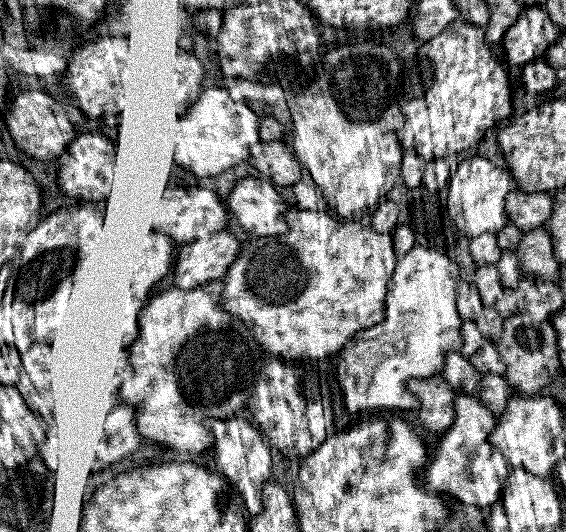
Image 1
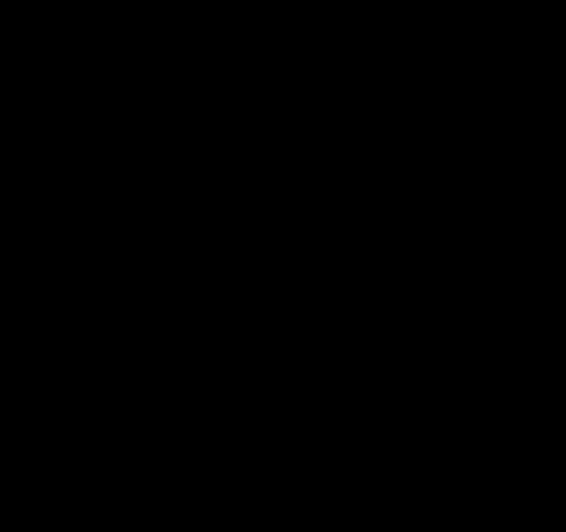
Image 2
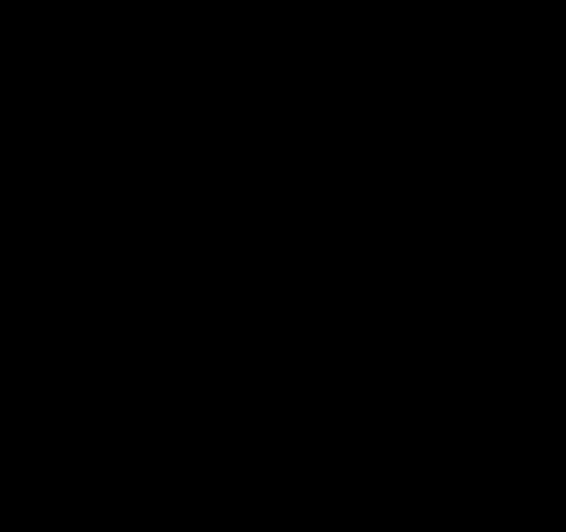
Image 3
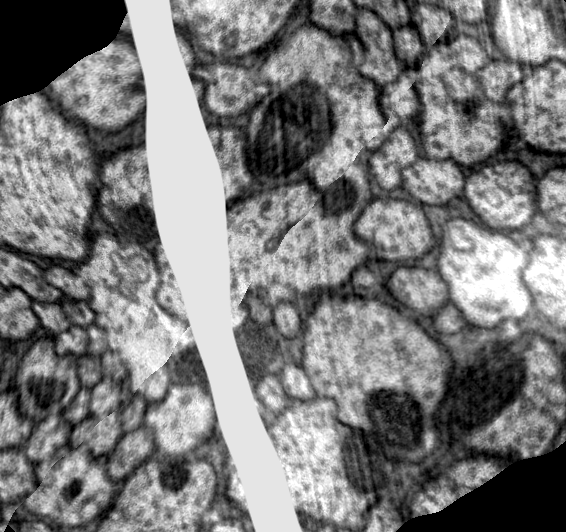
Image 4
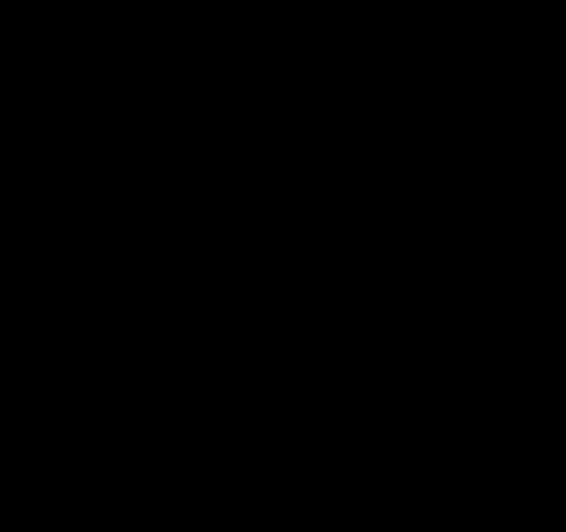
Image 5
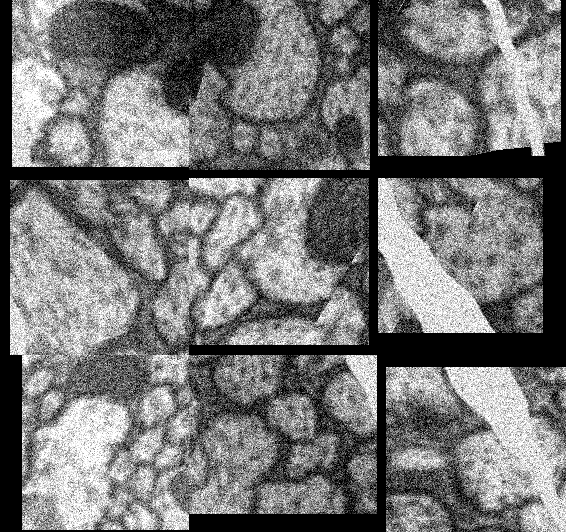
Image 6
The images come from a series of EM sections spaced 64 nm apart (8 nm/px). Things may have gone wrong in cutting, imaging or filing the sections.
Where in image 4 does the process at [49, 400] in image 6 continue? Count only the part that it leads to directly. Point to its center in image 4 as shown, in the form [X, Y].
[258, 312]

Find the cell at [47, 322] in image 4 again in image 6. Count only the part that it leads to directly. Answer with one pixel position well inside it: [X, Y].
[155, 192]

